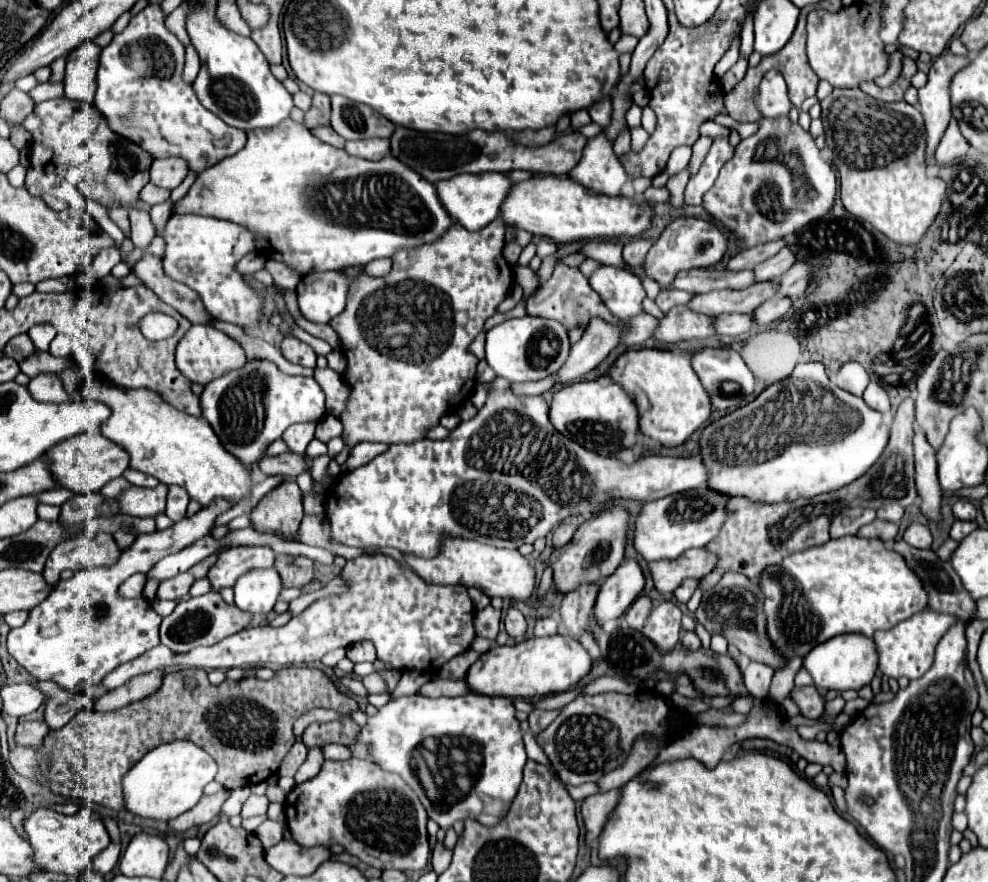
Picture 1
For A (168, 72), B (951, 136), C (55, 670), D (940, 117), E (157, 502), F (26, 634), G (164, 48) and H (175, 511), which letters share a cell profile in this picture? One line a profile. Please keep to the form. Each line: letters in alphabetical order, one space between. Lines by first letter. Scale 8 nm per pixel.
A G
B
C F
D
E
H

